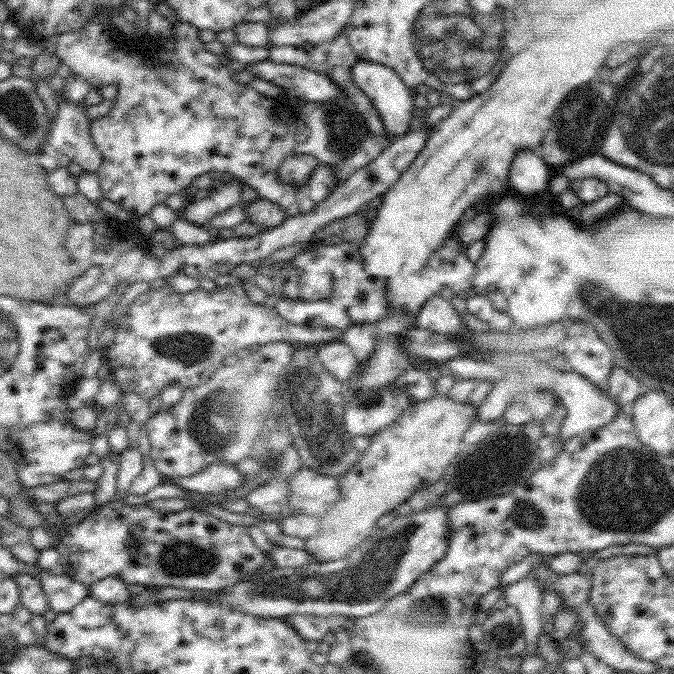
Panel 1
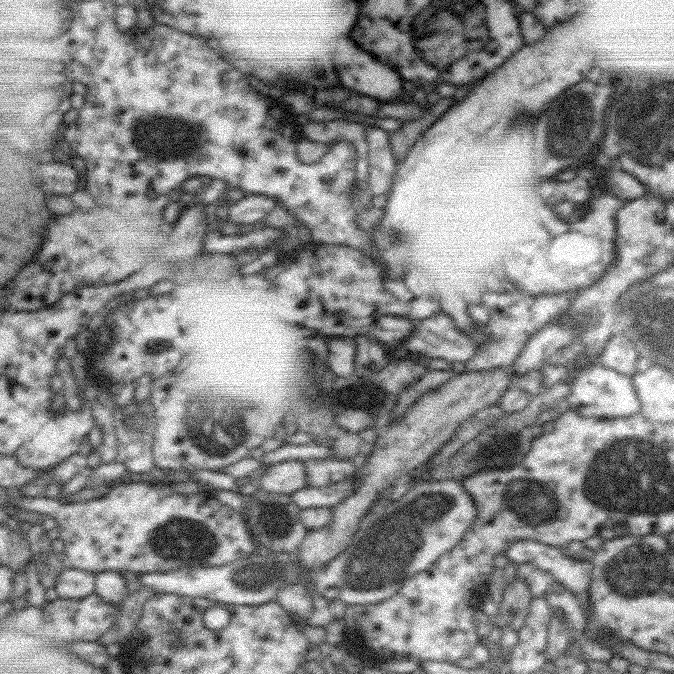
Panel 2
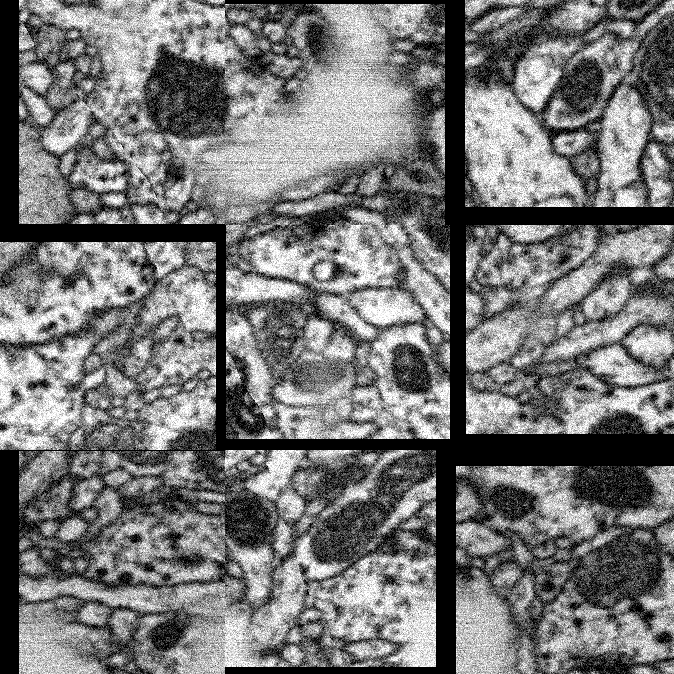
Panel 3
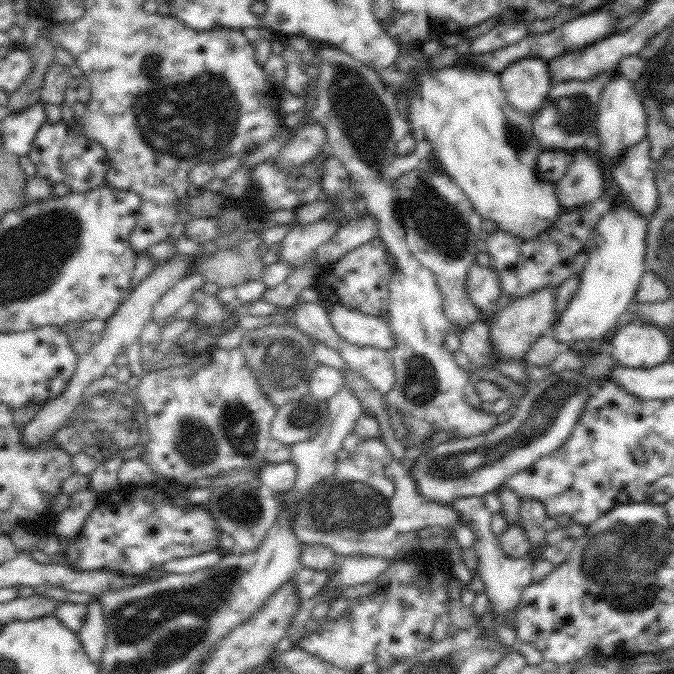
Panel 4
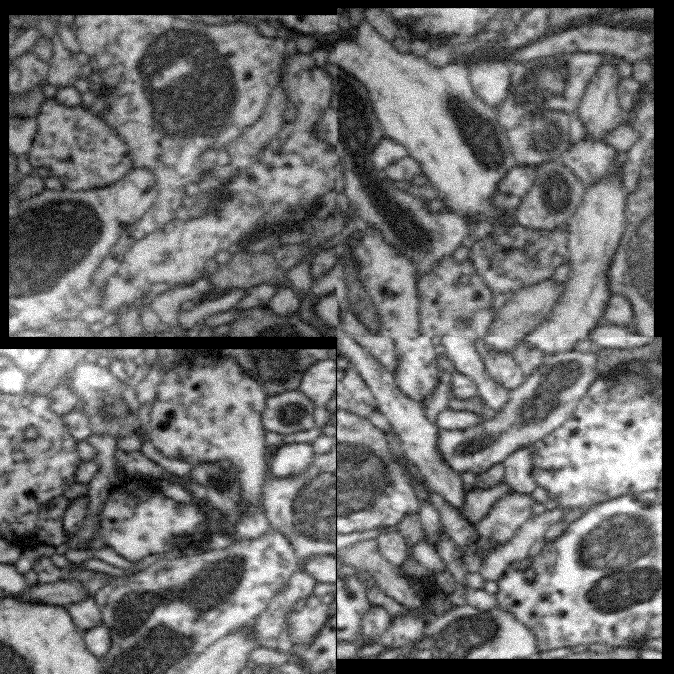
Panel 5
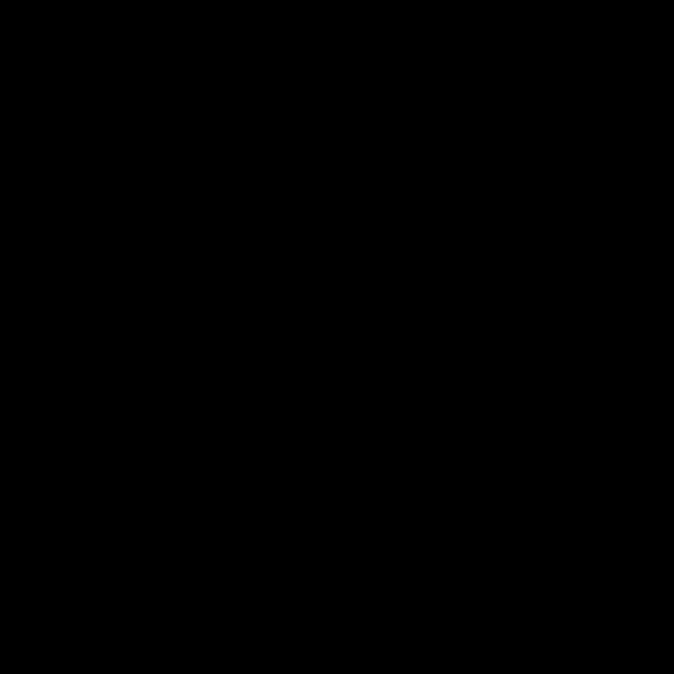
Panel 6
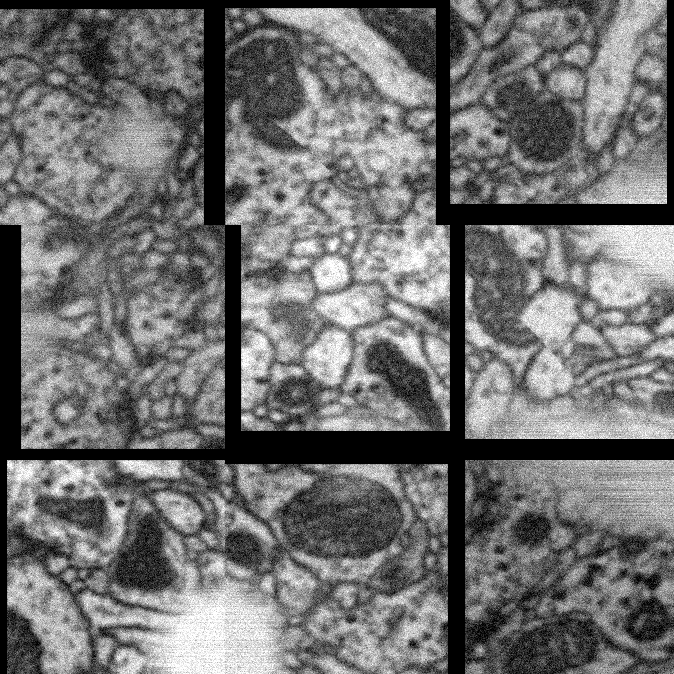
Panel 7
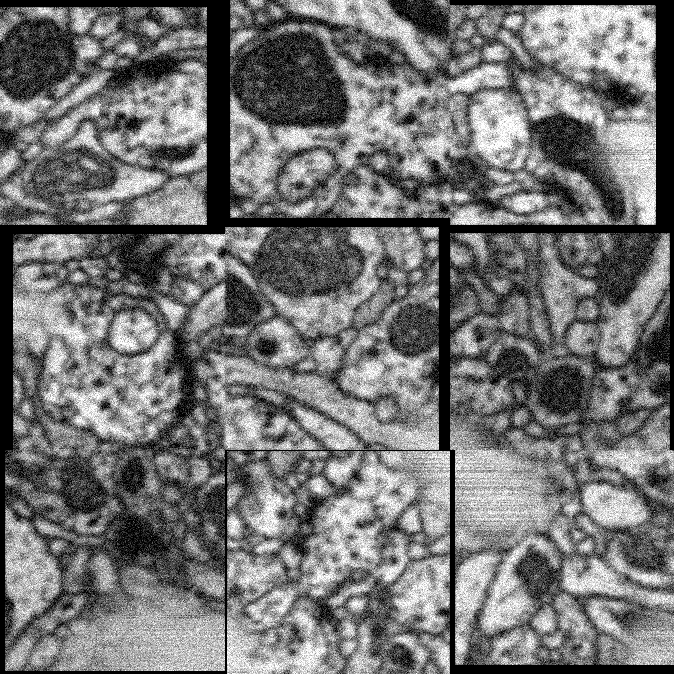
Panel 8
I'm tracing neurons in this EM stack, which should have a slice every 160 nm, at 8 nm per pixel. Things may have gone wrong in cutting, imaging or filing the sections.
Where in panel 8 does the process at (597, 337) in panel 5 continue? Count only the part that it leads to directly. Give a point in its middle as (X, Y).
(613, 508)

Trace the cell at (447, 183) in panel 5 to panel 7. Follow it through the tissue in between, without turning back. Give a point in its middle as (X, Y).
(410, 62)

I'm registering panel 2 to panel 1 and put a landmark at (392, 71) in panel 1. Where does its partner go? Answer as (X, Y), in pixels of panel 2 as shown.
(388, 79)

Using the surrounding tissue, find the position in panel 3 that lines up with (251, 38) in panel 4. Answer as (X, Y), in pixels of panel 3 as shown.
(238, 11)

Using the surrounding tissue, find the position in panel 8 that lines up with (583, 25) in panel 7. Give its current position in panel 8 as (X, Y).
(599, 293)

